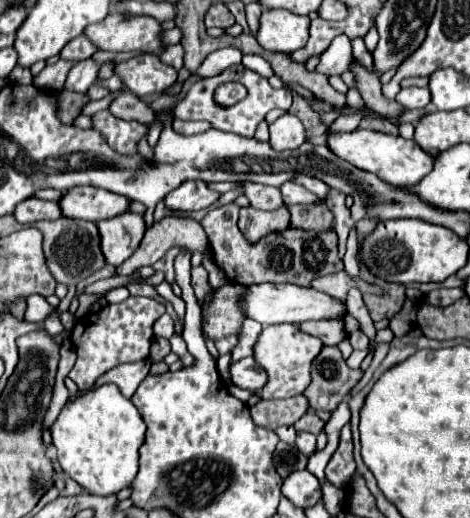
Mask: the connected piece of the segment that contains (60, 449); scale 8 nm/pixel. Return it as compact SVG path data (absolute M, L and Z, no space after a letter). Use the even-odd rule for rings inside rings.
M103 384L67 400L51 426L51 436L63 472L87 492L105 496L127 488L135 478L145 424L133 402L125 398L115 384Z

